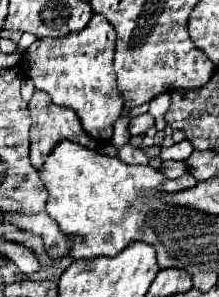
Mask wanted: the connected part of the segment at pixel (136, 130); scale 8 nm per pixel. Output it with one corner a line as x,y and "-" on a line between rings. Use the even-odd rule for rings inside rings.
145,113
142,116
136,116
130,120
130,134
138,134
142,136
150,126
154,126
154,118
150,118
150,114

